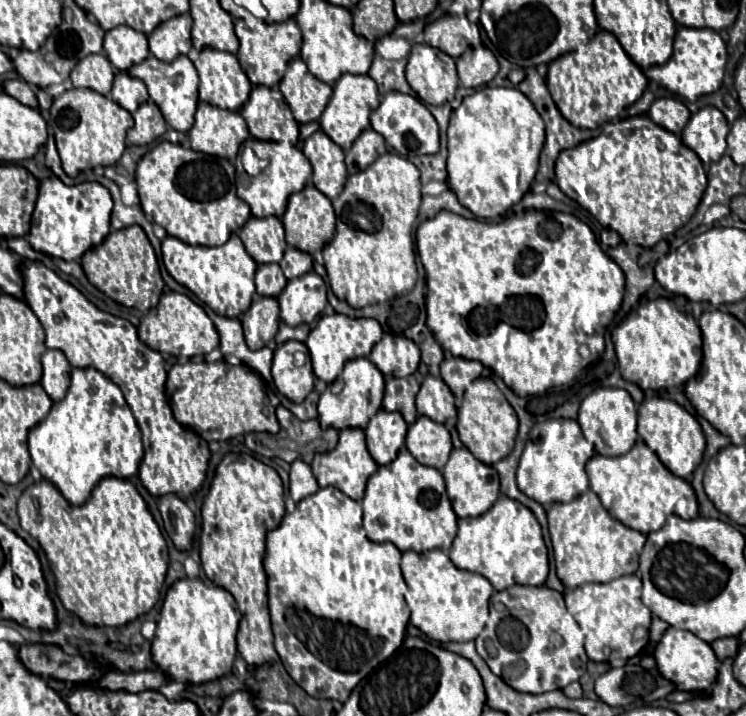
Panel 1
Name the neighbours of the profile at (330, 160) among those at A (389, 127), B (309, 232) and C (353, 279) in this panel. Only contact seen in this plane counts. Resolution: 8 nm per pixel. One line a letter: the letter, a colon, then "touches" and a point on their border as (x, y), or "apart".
A: apart
B: touches (319, 190)
C: touches (342, 189)

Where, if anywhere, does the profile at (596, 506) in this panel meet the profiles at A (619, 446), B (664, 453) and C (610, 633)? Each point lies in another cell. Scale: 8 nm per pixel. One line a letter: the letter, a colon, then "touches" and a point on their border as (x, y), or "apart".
A: apart
B: apart
C: touches (595, 582)

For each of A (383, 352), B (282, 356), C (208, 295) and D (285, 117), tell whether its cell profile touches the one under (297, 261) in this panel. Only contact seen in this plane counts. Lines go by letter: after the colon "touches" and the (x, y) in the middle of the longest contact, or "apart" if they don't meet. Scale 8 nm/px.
A: apart
B: apart
C: apart
D: apart

